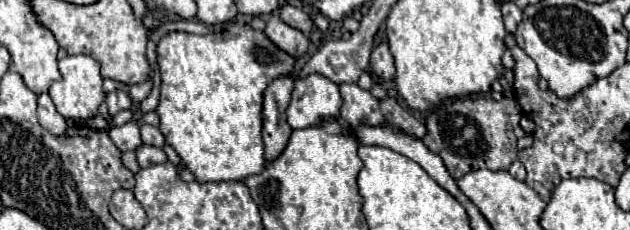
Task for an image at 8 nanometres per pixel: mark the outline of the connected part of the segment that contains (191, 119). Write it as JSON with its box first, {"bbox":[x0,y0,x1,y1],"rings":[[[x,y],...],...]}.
{"bbox":[156,23,296,183],"rings":[[[228,23],[220,33],[212,31],[206,35],[192,35],[192,33],[170,33],[158,41],[158,65],[160,65],[160,75],[162,75],[162,87],[160,87],[160,105],[156,109],[160,117],[160,131],[170,143],[178,157],[186,163],[186,167],[194,173],[198,183],[208,183],[208,181],[244,181],[250,175],[258,175],[264,171],[264,143],[262,143],[262,101],[264,101],[264,91],[266,87],[278,79],[278,77],[292,77],[294,67],[296,67],[296,57],[284,53],[278,49],[264,31],[252,29],[248,23]]]}

